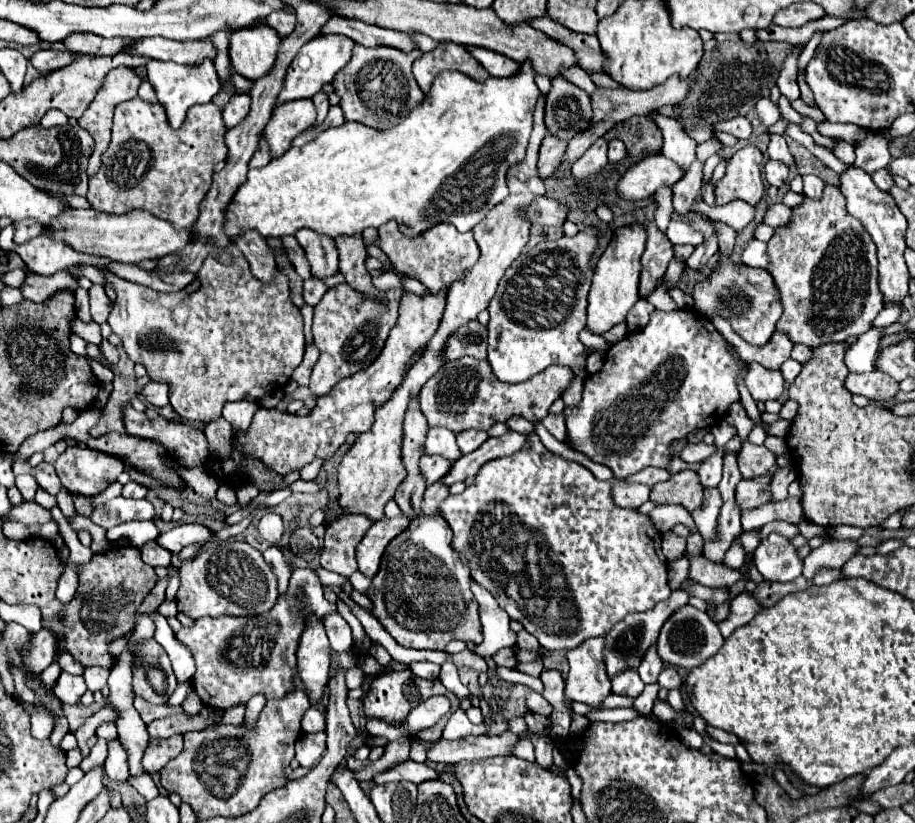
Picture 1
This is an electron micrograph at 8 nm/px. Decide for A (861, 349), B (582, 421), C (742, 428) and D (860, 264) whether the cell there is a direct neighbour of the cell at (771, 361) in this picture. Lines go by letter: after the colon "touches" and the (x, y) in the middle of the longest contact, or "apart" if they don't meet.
A: apart
B: touches (720, 332)
C: apart
D: touches (787, 336)

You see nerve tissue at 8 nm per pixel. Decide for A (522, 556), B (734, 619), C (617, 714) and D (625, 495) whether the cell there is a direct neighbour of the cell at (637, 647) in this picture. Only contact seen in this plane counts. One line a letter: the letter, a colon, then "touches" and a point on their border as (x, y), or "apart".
A: touches (637, 612)
B: apart
C: apart
D: apart

